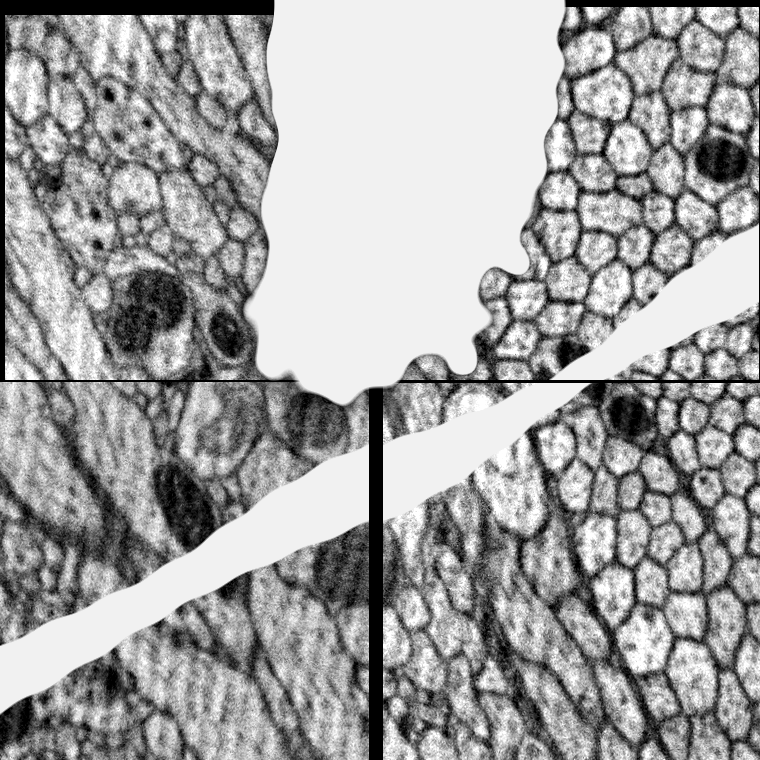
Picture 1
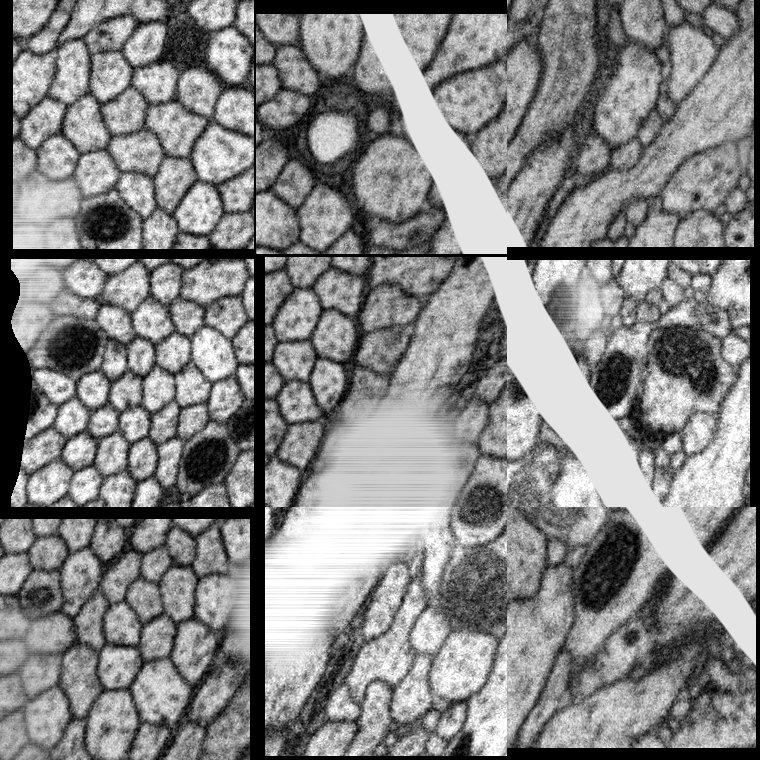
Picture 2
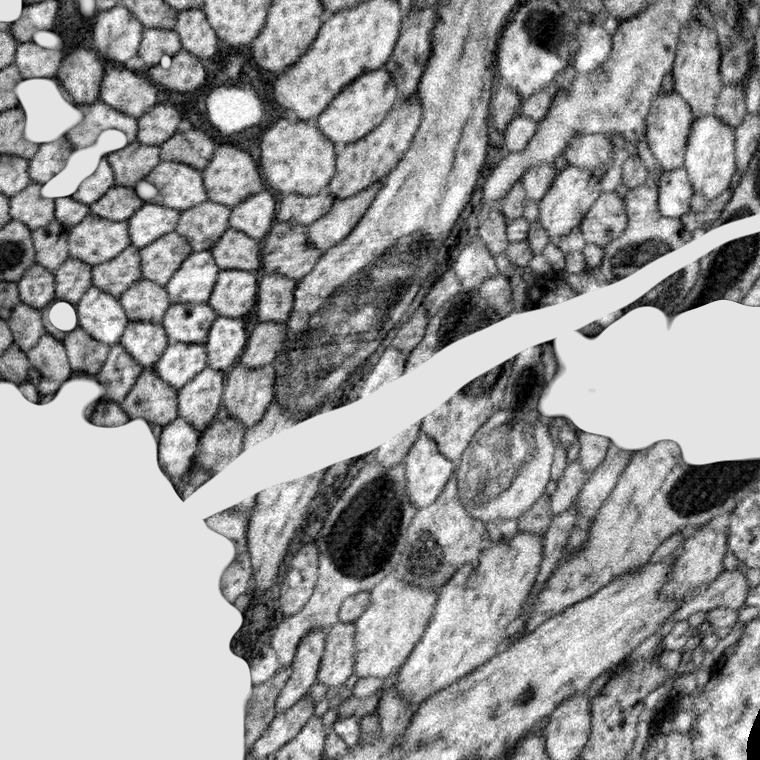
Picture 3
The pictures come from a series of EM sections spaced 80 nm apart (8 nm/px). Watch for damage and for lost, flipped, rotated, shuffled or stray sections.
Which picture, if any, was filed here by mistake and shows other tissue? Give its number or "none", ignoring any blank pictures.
none

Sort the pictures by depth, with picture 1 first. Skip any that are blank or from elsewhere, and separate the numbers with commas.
1, 2, 3

